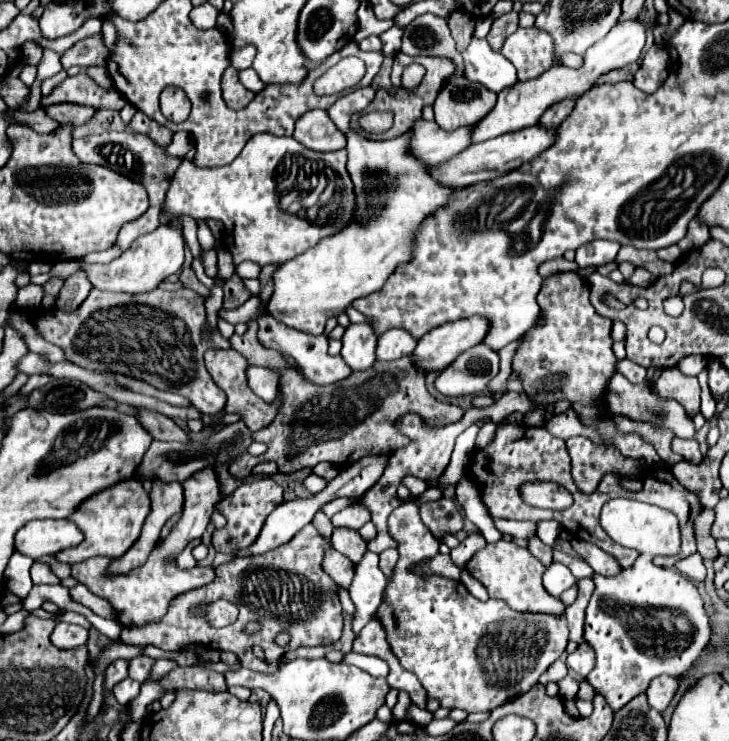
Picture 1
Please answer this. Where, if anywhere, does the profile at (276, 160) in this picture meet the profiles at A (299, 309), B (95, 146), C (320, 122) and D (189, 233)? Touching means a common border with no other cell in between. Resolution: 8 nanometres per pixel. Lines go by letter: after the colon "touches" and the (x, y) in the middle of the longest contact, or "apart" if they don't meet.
A: touches (343, 227)
B: touches (170, 182)
C: touches (313, 149)
D: touches (187, 215)

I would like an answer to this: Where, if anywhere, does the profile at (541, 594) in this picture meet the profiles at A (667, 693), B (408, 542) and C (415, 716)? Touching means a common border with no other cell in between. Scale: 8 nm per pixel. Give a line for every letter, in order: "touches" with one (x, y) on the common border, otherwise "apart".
A: apart
B: touches (524, 612)
C: apart

